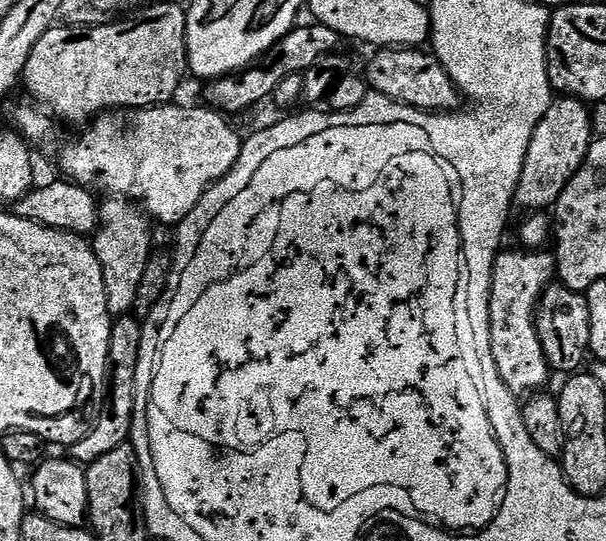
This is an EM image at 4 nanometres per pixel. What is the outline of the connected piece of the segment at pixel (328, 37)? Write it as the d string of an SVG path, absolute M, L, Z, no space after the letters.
M309 22L306 28L295 26L280 42L273 45L264 56L260 57L256 66L250 66L242 71L228 76L219 76L208 81L205 92L208 107L221 114L227 112L245 112L252 104L261 104L272 97L273 91L289 77L300 77L307 69L314 66L324 55L334 55L336 49L343 44L343 38L331 26Z

